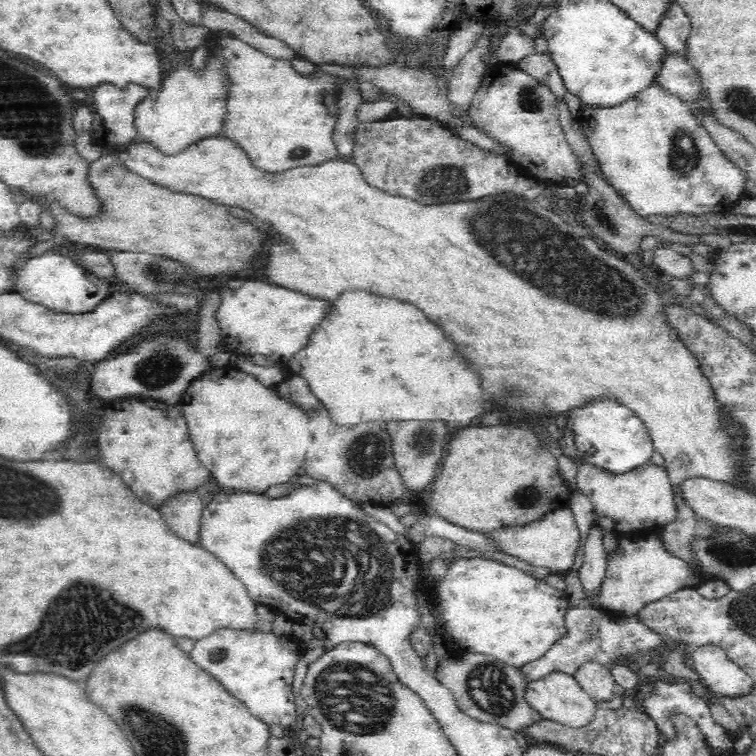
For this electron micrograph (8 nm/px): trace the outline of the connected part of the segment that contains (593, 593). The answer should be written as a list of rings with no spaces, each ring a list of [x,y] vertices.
[[[596,525],[589,532],[584,546],[584,564],[579,569],[579,580],[587,602],[600,594],[608,570],[609,554],[602,538],[604,528]]]

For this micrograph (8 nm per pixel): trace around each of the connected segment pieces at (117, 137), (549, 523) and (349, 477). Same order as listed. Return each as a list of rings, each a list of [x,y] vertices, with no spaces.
[[[132,82],[126,89],[120,89],[115,85],[105,83],[92,89],[92,95],[87,101],[91,115],[93,116],[93,134],[97,144],[106,147],[118,147],[137,138],[135,125],[136,107],[150,95],[152,91],[142,85]]]
[[[570,507],[553,510],[527,525],[505,526],[492,532],[491,537],[497,540],[502,552],[512,554],[532,566],[549,568],[561,576],[566,576],[573,568],[580,546],[580,529]]]
[[[290,374],[276,385],[284,400],[288,400],[311,410],[309,427],[313,433],[313,442],[306,453],[306,474],[317,481],[328,481],[338,491],[354,502],[389,502],[393,504],[404,493],[401,479],[394,462],[392,439],[386,432],[386,422],[360,422],[354,426],[334,424],[330,414],[324,410],[322,402],[312,394],[308,381],[299,374]]]

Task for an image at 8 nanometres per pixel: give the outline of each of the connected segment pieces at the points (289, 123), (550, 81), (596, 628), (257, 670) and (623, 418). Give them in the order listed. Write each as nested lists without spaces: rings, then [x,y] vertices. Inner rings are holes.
[[[234,36],[222,38],[217,42],[217,46],[222,46],[219,48],[219,54],[225,58],[230,81],[228,122],[225,122],[224,132],[226,138],[234,140],[244,149],[254,166],[266,172],[280,172],[294,166],[314,166],[339,158],[334,140],[334,126],[339,118],[338,88],[354,85],[352,80],[335,74],[326,74],[321,65],[317,66],[316,74],[310,76],[298,74],[292,68],[291,61],[268,56],[260,49]]]
[[[549,50],[543,53],[534,52],[529,54],[508,67],[522,69],[522,71],[537,79],[541,84],[546,84],[556,97],[563,98],[566,92],[564,80],[559,74]]]
[[[591,605],[570,607],[565,614],[566,634],[557,640],[548,652],[535,661],[521,667],[524,678],[529,682],[544,678],[550,673],[563,672],[574,674],[580,666],[587,662],[597,662],[608,668],[616,663],[628,664],[629,658],[647,655],[668,640],[662,634],[648,628],[639,613],[632,613],[628,618],[616,616],[602,608]]]
[[[219,628],[197,640],[188,655],[241,700],[252,715],[267,725],[278,724],[284,728],[297,720],[292,680],[302,652],[303,643],[293,635],[276,635],[272,629]]]
[[[594,400],[582,408],[574,408],[568,418],[574,429],[579,459],[610,473],[624,474],[651,461],[654,446],[648,428],[630,408],[615,400]]]

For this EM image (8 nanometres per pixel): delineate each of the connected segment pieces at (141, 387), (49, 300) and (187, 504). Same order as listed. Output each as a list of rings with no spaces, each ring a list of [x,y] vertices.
[[[160,334],[128,348],[125,354],[95,363],[89,377],[90,392],[96,399],[105,400],[106,403],[138,397],[138,399],[154,399],[176,405],[180,403],[184,391],[191,382],[211,367],[208,357],[194,349],[184,336]]]
[[[52,250],[30,257],[23,264],[14,290],[26,301],[45,306],[51,311],[82,314],[92,312],[108,296],[108,281],[86,270],[74,256],[62,256],[62,252]]]
[[[198,492],[180,494],[172,498],[162,513],[166,524],[185,541],[193,545],[200,545],[200,529],[204,504]]]

